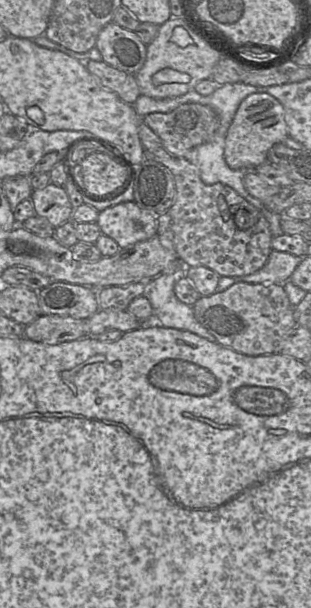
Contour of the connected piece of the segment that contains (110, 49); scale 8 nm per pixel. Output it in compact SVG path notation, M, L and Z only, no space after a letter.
M114 22L101 30L95 47L105 63L130 75L136 75L146 60L147 46L135 32Z

